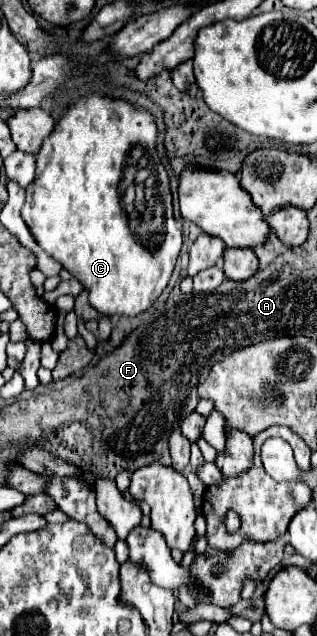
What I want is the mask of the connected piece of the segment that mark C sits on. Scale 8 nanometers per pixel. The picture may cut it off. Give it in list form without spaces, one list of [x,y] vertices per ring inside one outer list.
[[[92,95],[72,105],[54,133],[44,139],[36,157],[36,177],[26,187],[22,217],[36,243],[84,285],[90,305],[102,317],[134,317],[148,311],[166,289],[182,247],[182,231],[176,227],[168,175],[156,151],[156,133],[158,129],[150,113],[126,101]]]

